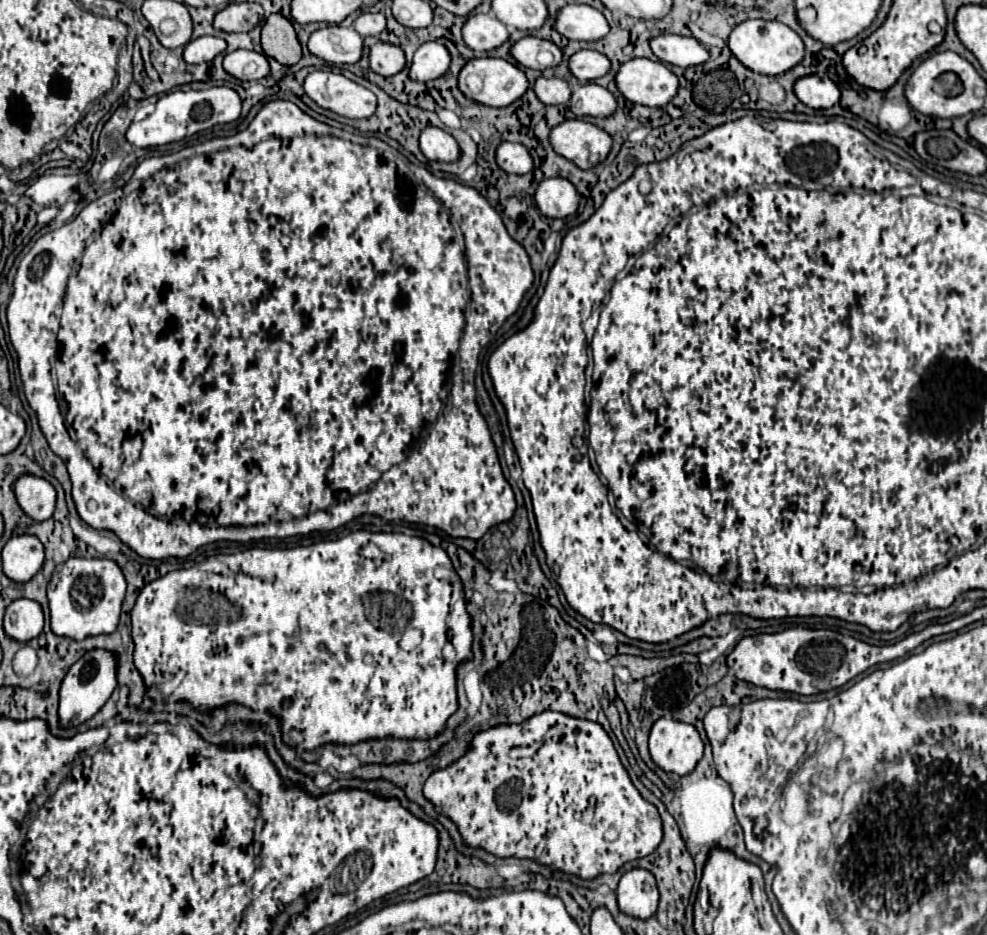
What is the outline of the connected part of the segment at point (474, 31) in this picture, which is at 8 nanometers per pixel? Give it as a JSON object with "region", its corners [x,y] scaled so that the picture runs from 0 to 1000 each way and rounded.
{"region":[[[476,15],[468,28],[468,41],[478,53],[490,56],[515,43],[515,30],[501,15]]]}

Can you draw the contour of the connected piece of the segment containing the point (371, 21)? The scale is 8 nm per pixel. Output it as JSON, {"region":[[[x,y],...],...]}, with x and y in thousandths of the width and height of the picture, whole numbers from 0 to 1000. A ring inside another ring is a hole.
{"region":[[[367,13],[357,28],[365,39],[383,39],[391,28],[391,19],[387,13]]]}

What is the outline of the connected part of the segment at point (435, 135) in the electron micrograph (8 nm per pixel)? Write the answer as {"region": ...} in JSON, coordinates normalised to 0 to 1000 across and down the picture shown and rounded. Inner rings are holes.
{"region":[[[434,135],[428,139],[426,160],[434,171],[444,171],[444,173],[460,173],[460,169],[464,169],[466,165],[460,148],[442,135]]]}

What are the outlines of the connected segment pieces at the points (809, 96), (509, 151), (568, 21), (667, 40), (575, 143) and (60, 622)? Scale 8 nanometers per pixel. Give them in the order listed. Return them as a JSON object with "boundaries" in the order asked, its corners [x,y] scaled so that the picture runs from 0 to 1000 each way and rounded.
{"boundaries":[[[[813,81],[804,88],[804,101],[806,105],[817,111],[819,116],[841,116],[849,111],[851,107],[851,96],[849,92],[837,81]]],[[[509,152],[503,160],[503,173],[515,186],[533,186],[541,180],[535,160],[523,152]]],[[[573,4],[565,11],[561,21],[561,32],[578,43],[608,43],[616,36],[614,19],[600,6],[594,4]]],[[[669,36],[659,43],[659,51],[671,66],[677,66],[689,73],[707,71],[717,64],[715,51],[703,39]]],[[[571,128],[557,139],[557,154],[563,165],[575,169],[586,180],[598,180],[596,165],[604,163],[612,171],[620,158],[620,148],[594,128]]],[[[69,597],[53,614],[49,625],[51,670],[59,680],[83,684],[95,678],[116,676],[122,661],[122,648],[128,635],[124,607],[109,597]]]]}

